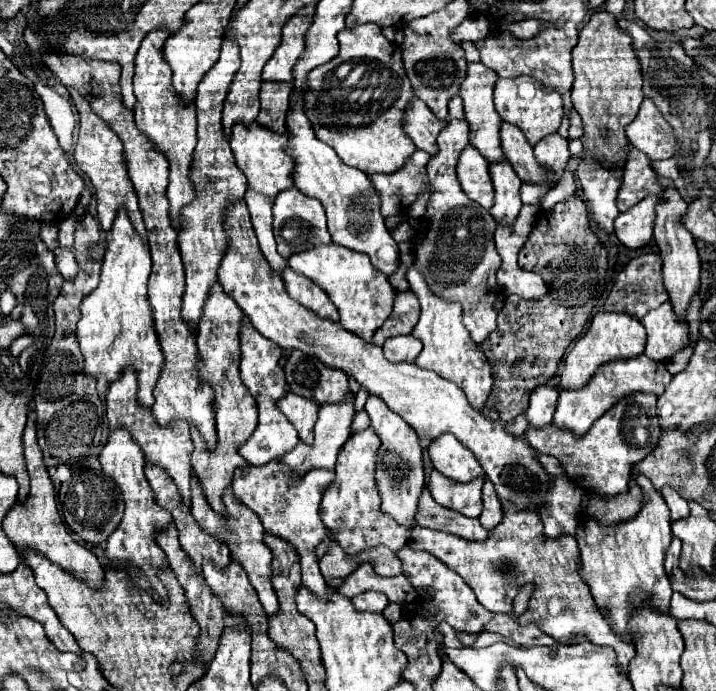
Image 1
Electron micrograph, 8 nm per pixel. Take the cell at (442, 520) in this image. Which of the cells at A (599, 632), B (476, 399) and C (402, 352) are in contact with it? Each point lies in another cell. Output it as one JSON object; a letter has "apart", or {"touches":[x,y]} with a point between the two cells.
{"A":{"touches":[451,533]},"B":"apart","C":"apart"}

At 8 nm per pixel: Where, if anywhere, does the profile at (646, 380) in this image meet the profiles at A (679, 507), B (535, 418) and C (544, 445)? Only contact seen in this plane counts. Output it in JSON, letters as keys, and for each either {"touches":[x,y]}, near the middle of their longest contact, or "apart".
{"A":"apart","B":{"touches":[556,404]},"C":{"touches":[602,414]}}

